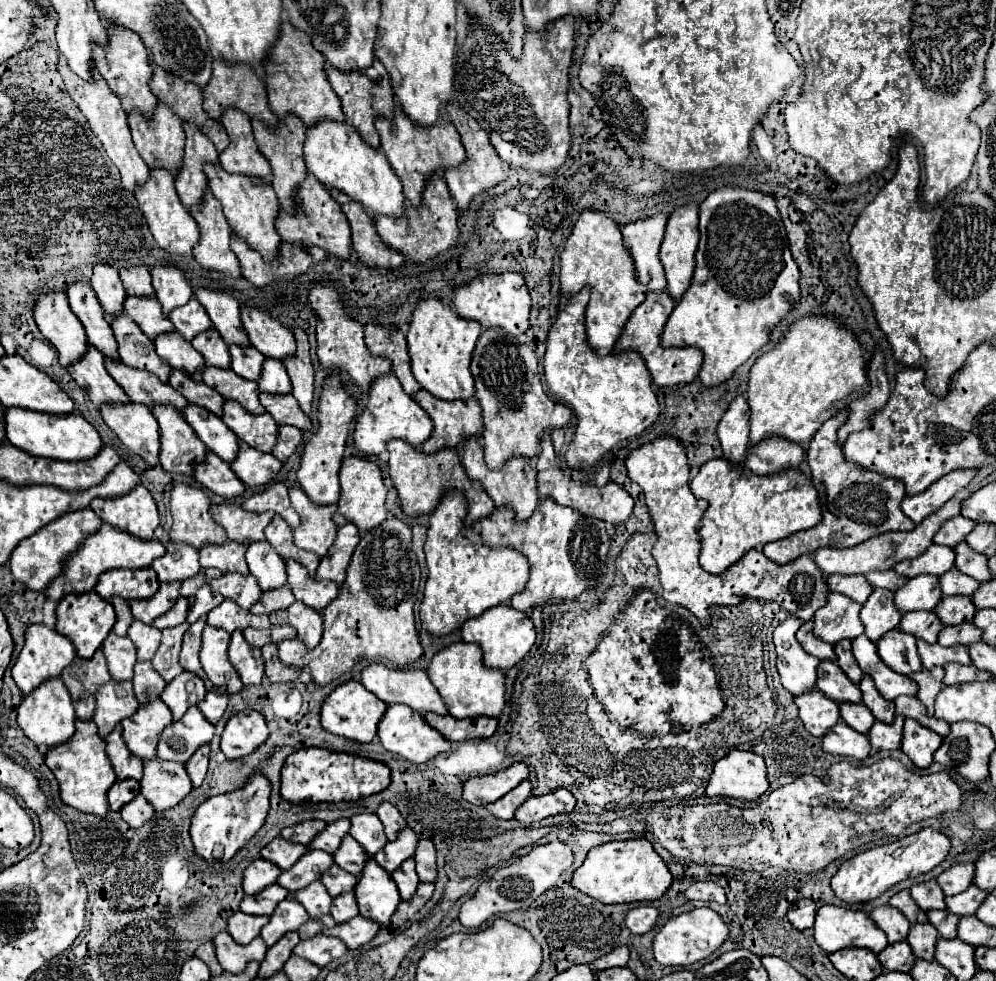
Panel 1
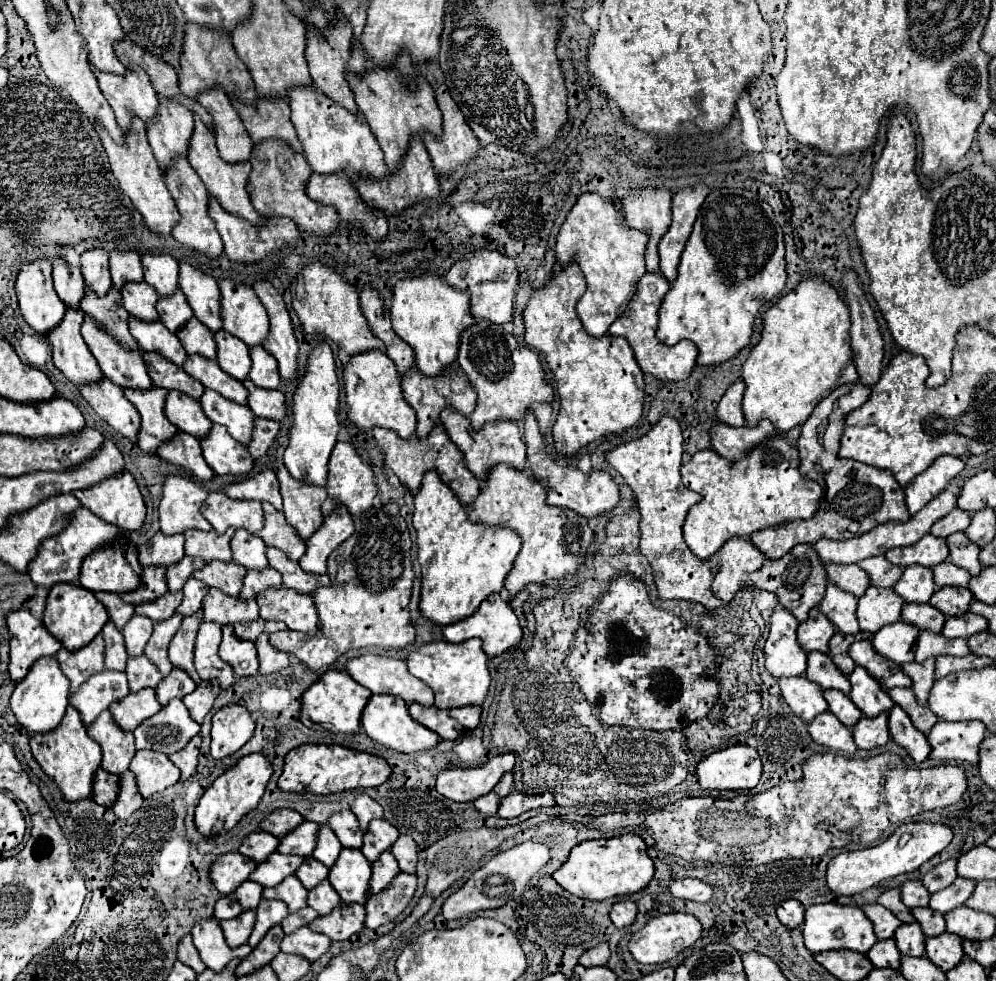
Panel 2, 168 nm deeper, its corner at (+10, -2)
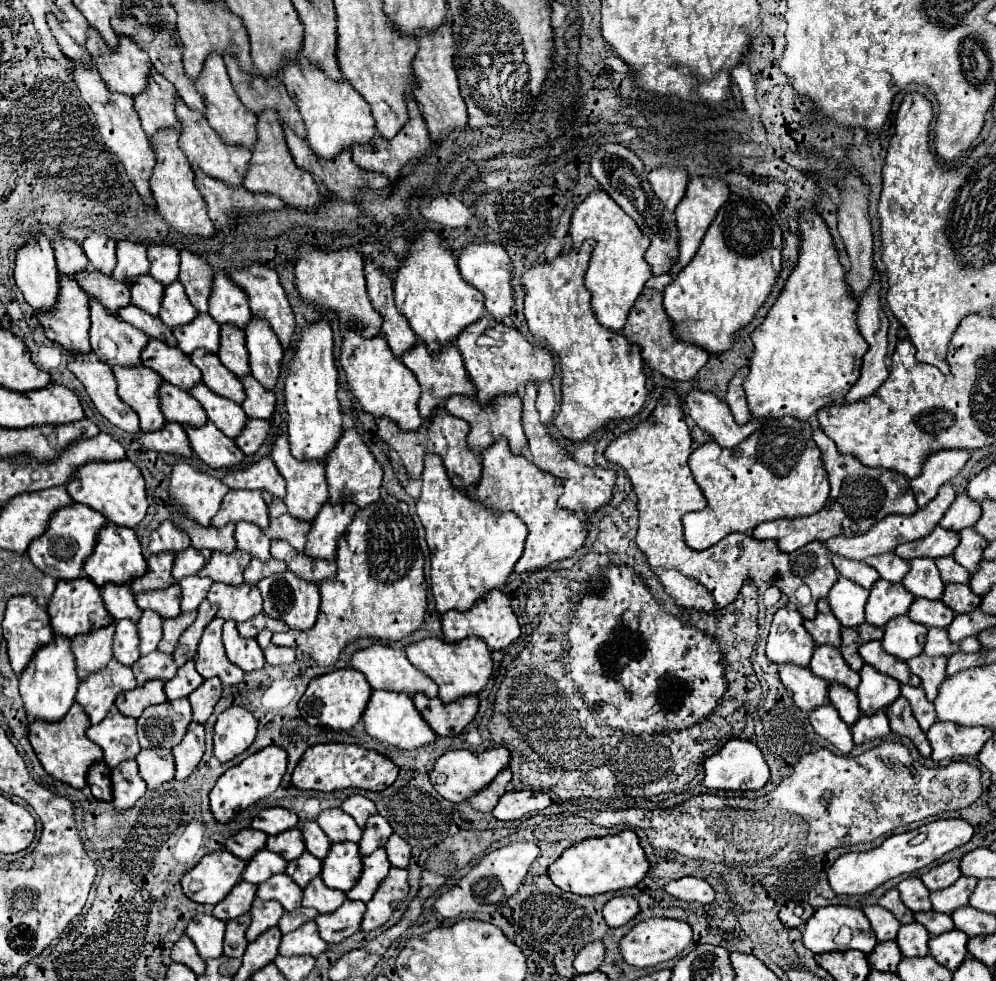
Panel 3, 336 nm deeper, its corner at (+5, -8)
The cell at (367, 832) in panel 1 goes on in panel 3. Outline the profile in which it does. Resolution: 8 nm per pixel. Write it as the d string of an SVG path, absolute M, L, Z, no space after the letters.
M330 808L330 810L322 810L316 818L318 826L324 830L324 834L330 838L330 842L360 842L360 834L362 830L356 826L356 822L352 822L352 818L348 818L348 814L344 814L344 810L340 808Z

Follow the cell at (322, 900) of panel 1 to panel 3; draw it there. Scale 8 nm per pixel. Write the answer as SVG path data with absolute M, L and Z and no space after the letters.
M274 874L266 882L258 884L256 896L262 900L278 900L284 910L296 910L302 902L302 888L288 878L288 874Z

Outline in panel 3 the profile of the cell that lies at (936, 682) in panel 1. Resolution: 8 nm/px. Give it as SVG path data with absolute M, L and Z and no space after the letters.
M920 654L916 658L910 658L908 666L910 666L912 674L916 674L922 680L922 686L926 690L926 698L932 702L938 694L938 686L946 678L946 658L944 656L932 658L932 656Z

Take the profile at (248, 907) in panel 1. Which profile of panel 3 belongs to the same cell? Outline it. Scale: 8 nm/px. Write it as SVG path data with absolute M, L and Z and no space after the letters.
M238 882L230 890L230 894L214 906L214 916L224 922L238 918L240 914L246 914L250 910L254 898L256 898L256 886L250 882Z

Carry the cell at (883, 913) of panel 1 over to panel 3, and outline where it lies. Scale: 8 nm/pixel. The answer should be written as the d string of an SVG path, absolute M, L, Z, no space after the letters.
M864 906L862 912L870 920L878 942L886 942L886 940L894 940L896 938L896 934L898 934L902 924L894 918L892 912L884 910L882 906Z

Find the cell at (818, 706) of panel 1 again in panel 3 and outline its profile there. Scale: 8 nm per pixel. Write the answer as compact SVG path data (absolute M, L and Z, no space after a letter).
M782 664L778 668L778 674L782 684L794 694L794 702L800 710L810 712L820 704L828 702L828 682L812 674L808 666L802 668L794 664Z

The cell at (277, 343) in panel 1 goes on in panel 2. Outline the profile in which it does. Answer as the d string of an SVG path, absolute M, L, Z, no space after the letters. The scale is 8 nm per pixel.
M221 280L223 330L243 340L249 348L261 346L269 334L269 318L257 294L239 282Z

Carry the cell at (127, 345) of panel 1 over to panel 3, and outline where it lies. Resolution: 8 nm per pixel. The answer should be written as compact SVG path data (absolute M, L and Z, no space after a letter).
M82 270L76 274L76 280L80 282L80 286L84 286L88 296L100 300L112 314L116 314L120 306L126 306L130 302L130 288L124 282L118 282L98 270Z

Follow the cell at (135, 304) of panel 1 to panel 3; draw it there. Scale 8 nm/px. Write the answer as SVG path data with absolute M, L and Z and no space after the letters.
M144 274L138 276L134 282L130 282L130 292L134 306L146 310L152 316L158 316L162 292L164 292L164 286L160 282L156 282L150 274Z

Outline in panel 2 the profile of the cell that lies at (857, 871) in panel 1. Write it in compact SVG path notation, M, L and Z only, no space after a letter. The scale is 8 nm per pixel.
M917 822L917 824L903 824L899 826L883 844L857 850L857 852L843 852L829 862L827 868L827 886L839 896L853 896L867 888L877 886L879 882L917 870L929 858L939 854L953 838L953 832L943 824L933 822Z

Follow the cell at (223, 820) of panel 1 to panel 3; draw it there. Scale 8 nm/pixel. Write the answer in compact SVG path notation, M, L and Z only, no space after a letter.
M272 744L272 746L266 746L266 748L258 750L256 754L248 756L240 764L228 768L218 778L216 786L210 792L210 808L212 808L214 816L220 822L228 822L238 810L244 810L250 804L258 802L260 798L272 794L280 786L280 782L282 782L282 776L286 772L286 764L288 764L288 754L280 746Z

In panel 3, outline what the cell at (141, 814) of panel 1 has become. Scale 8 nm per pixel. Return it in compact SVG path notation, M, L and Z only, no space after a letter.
M128 760L112 768L110 782L112 782L112 804L116 808L134 806L134 802L140 800L146 792L146 782L138 774L136 760Z

